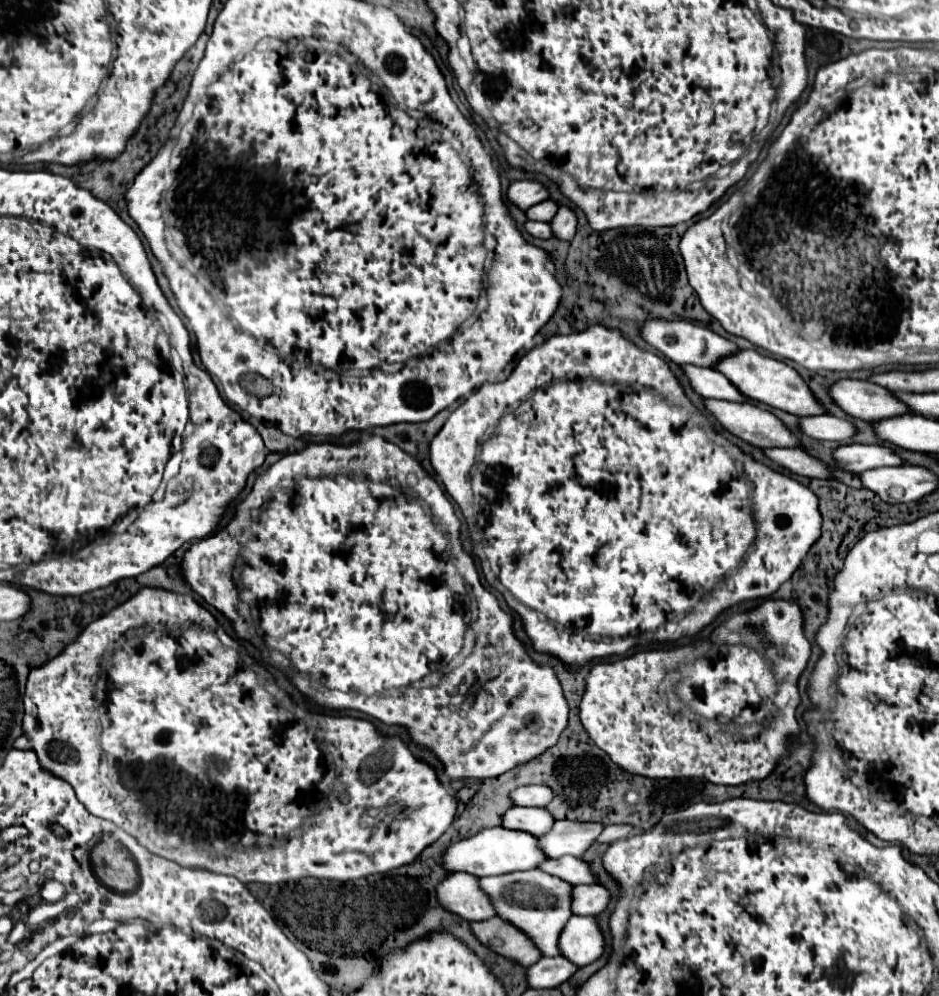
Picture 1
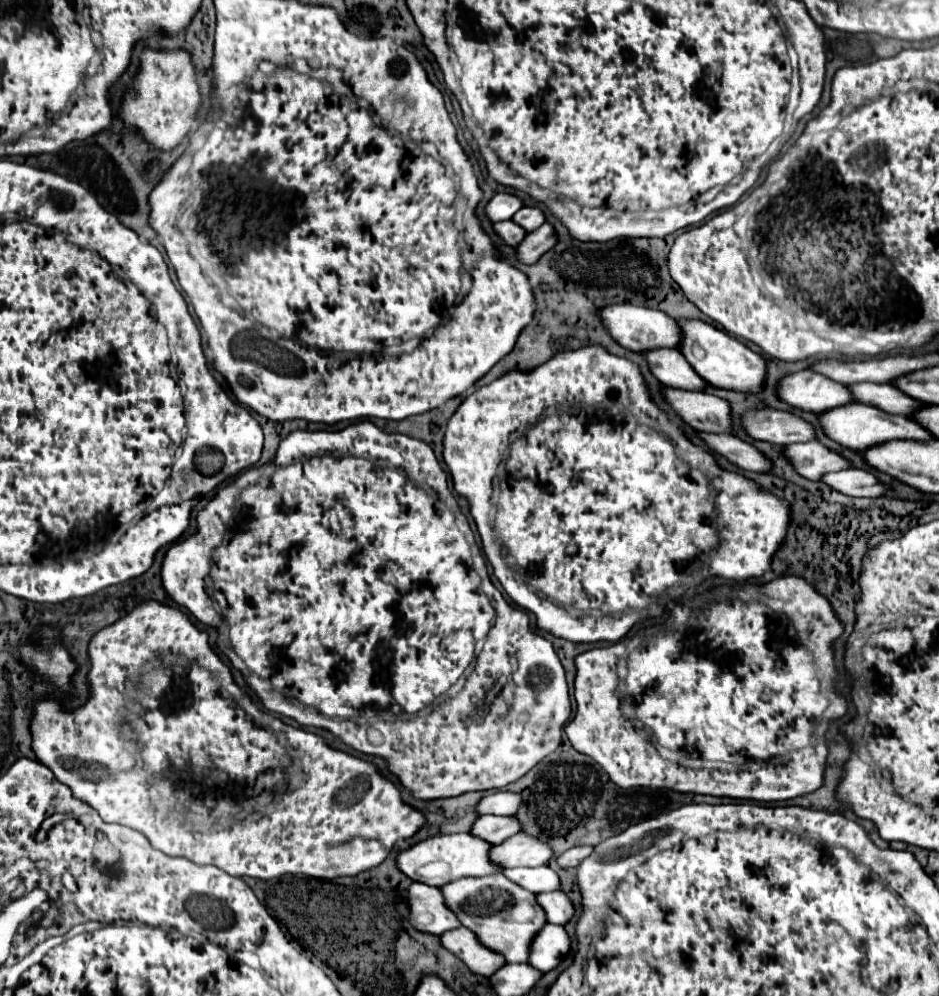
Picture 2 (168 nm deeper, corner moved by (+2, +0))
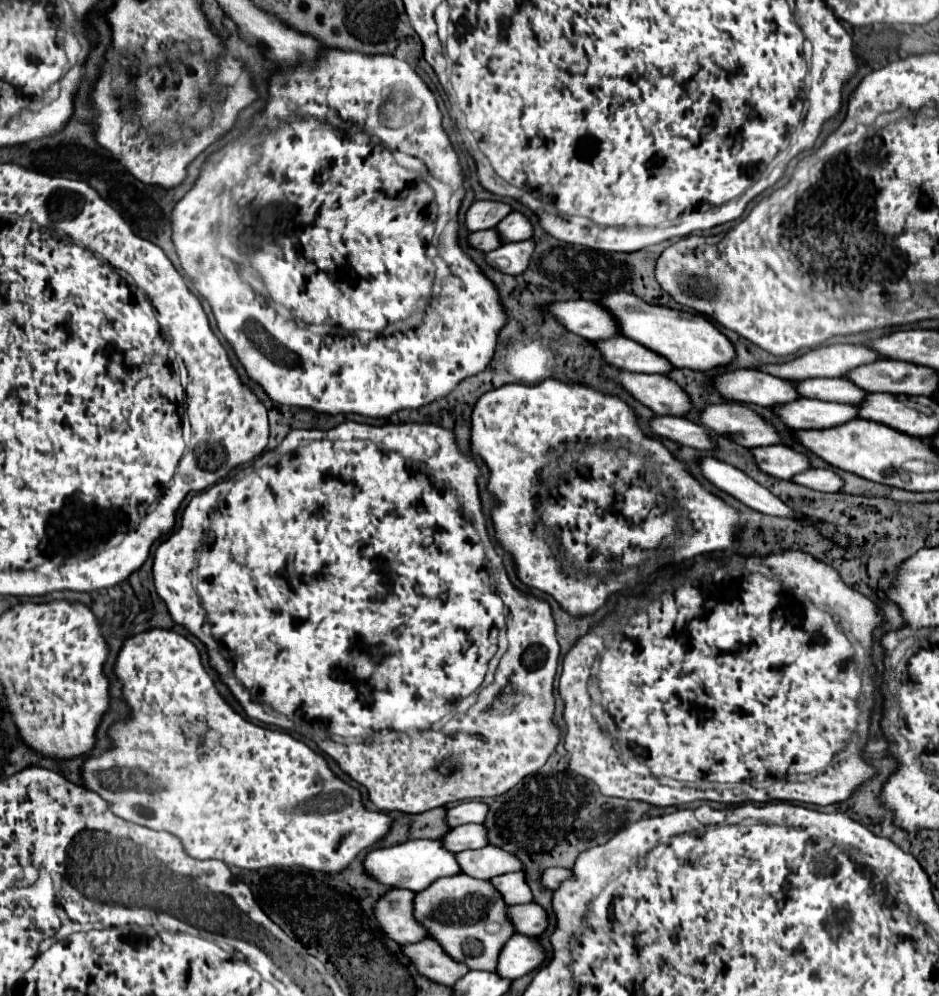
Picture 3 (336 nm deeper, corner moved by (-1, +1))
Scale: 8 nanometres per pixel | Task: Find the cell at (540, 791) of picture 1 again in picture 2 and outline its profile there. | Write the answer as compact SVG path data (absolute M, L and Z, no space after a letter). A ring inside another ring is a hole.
M495 791L487 795L479 805L477 811L479 815L493 813L493 815L513 815L521 807L521 793L511 793L511 791Z

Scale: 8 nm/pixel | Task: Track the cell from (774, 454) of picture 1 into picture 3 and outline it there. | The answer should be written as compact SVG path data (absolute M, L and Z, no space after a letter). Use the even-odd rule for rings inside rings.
M652 416L648 426L658 438L666 438L666 440L678 442L682 446L692 446L698 450L712 450L714 448L710 434L702 426L698 426L696 422L690 422L686 418Z

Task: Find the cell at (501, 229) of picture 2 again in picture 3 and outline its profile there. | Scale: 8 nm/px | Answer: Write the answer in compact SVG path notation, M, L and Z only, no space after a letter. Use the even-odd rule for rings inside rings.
M494 228L490 230L480 230L480 232L472 232L468 236L468 244L476 250L482 250L482 252L490 252L490 250L496 250L500 246L500 236Z

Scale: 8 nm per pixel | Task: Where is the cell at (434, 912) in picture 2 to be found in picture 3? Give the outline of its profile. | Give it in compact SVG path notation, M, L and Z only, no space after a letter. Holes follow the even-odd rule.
M394 888L372 906L380 930L398 944L420 942L426 936L424 926L420 926L412 916L412 898L414 892Z

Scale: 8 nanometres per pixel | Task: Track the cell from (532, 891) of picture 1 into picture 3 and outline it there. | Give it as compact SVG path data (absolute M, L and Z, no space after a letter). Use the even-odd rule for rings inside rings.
M466 874L432 882L432 886L414 896L412 908L418 922L428 930L428 938L436 940L450 958L456 958L468 970L494 972L504 942L514 934L506 916L506 904L494 886L488 880L476 880Z

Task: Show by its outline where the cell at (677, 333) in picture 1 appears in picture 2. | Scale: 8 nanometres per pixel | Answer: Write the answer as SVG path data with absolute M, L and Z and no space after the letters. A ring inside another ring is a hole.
M625 303L625 305L603 307L599 311L599 317L603 319L603 323L609 329L609 333L613 335L613 339L631 351L643 353L649 349L679 349L681 347L681 339L683 339L681 327L673 317L665 315L663 311Z

